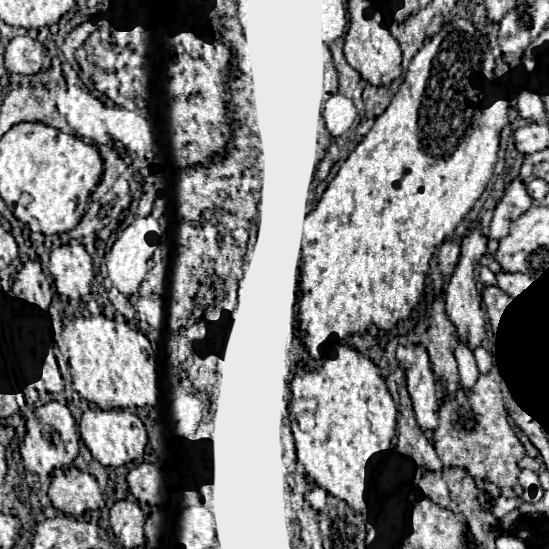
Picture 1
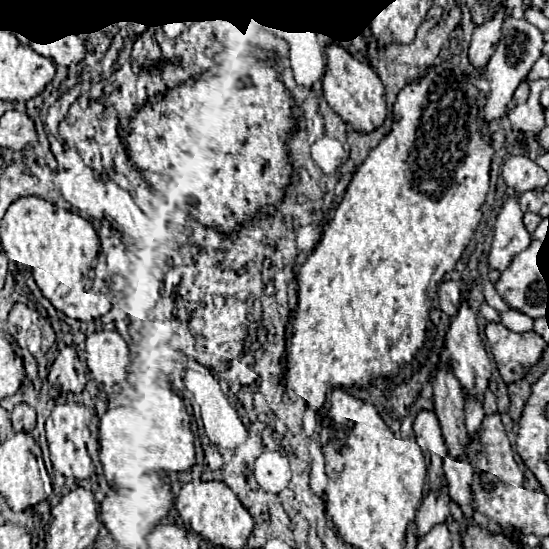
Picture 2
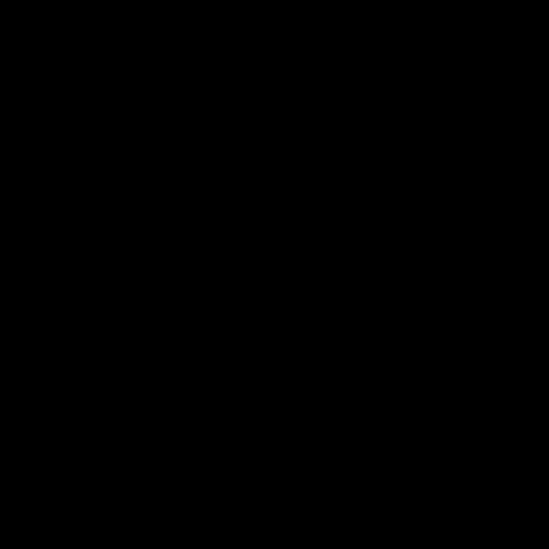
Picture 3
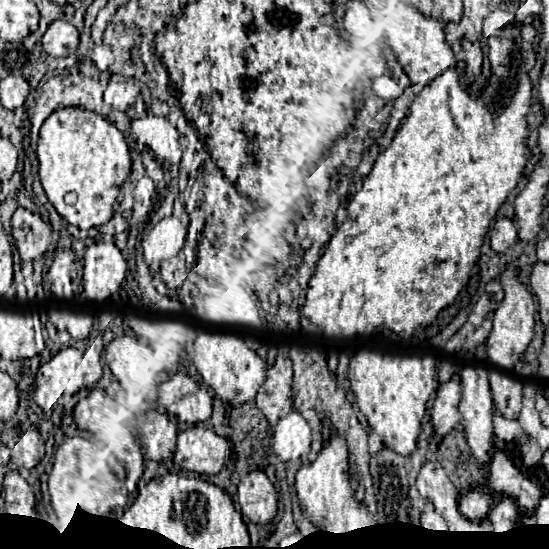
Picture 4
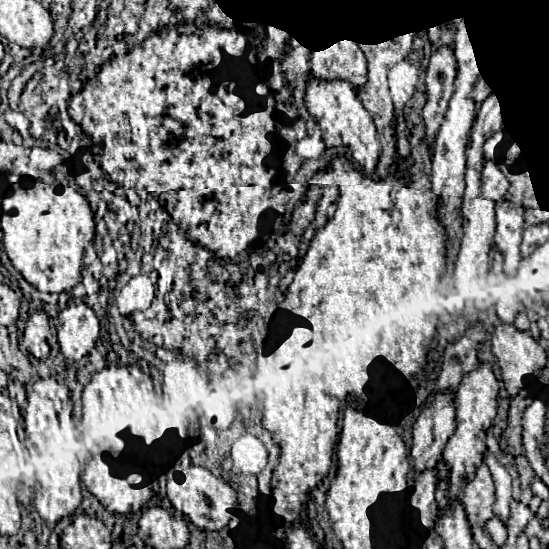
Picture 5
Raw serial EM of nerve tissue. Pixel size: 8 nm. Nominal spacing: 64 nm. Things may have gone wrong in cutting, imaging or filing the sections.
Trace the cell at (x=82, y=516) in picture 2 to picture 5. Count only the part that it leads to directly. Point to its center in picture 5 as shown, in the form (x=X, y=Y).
(x=58, y=491)

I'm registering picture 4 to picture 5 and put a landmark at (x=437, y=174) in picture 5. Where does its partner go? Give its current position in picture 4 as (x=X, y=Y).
(x=540, y=111)

